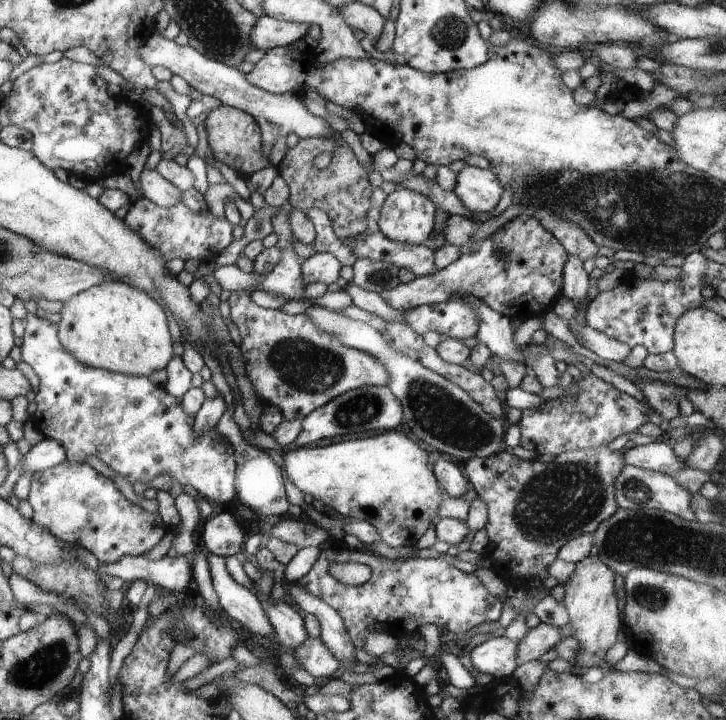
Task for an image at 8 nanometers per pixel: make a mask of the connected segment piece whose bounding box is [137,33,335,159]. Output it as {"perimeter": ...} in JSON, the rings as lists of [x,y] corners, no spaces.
{"perimeter":[[[154,33],[153,38],[138,47],[137,55],[150,66],[162,65],[170,70],[172,74],[178,74],[188,82],[192,89],[198,89],[203,95],[209,94],[218,98],[222,105],[242,109],[250,116],[253,116],[261,128],[267,159],[276,140],[287,136],[291,132],[294,132],[300,138],[324,137],[327,139],[335,135],[328,123],[324,119],[311,114],[296,94],[275,95],[252,86],[246,80],[243,72],[209,59],[206,55],[194,50],[190,45],[183,46],[177,44],[174,40]]]}

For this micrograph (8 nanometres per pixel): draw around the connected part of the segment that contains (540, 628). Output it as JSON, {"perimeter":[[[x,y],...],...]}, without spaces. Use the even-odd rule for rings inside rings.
{"perimeter":[[[540,623],[530,629],[528,636],[519,640],[519,665],[536,658],[540,659],[550,649],[554,649],[562,639],[561,628],[557,625]]]}

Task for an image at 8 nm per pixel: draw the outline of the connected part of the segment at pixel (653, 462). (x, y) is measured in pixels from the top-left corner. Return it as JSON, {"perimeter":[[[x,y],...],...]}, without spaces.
{"perimeter":[[[659,439],[647,445],[636,445],[631,449],[624,448],[621,453],[625,464],[635,467],[652,469],[670,475],[686,469],[685,460],[676,456],[672,441],[669,439]]]}

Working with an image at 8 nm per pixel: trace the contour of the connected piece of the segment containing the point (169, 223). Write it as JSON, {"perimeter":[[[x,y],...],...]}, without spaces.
{"perimeter":[[[143,197],[131,204],[128,214],[123,219],[130,229],[136,231],[151,245],[158,247],[167,260],[182,258],[185,261],[198,260],[200,264],[212,262],[219,252],[234,241],[234,226],[226,218],[217,219],[211,212],[209,216],[202,216],[184,205],[181,200],[174,206],[161,207]]]}

